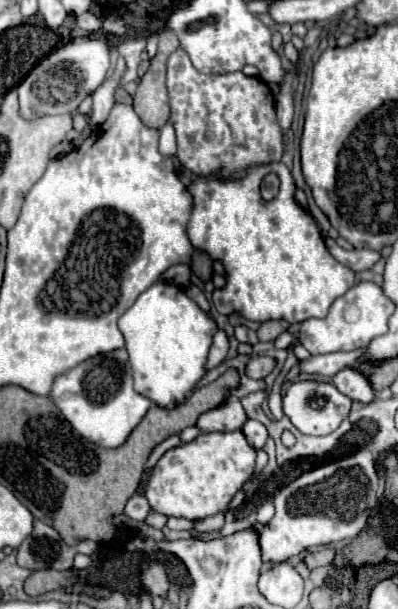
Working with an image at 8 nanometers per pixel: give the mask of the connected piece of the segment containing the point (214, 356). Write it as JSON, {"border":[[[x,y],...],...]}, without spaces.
{"border":[[[216,332],[214,334],[214,340],[212,340],[212,346],[210,346],[210,352],[208,352],[208,360],[206,360],[206,370],[212,370],[216,368],[224,358],[226,358],[226,352],[228,352],[228,338],[224,332]]]}

